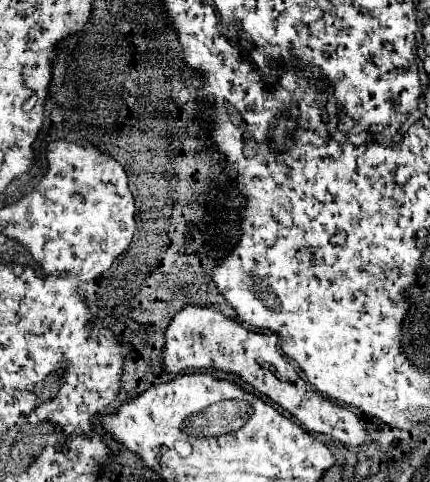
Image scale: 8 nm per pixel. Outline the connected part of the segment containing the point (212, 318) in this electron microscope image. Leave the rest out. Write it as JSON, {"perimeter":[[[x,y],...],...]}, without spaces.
{"perimeter":[[[186,307],[174,315],[166,329],[164,369],[170,373],[182,373],[186,369],[220,369],[234,373],[292,413],[308,431],[330,435],[352,447],[372,443],[364,419],[360,419],[352,409],[344,409],[328,397],[322,397],[304,379],[300,379],[294,365],[280,355],[276,343],[278,337],[274,333],[250,331],[238,321],[208,307]]]}

